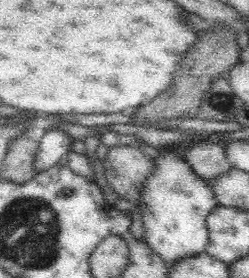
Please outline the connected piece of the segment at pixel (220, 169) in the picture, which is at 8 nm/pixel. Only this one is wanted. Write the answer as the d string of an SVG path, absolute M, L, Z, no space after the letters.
M199 138L193 142L188 152L184 154L186 163L192 167L192 171L206 181L208 187L216 177L222 177L231 170L228 163L225 148L216 144L216 142L206 142L205 139Z

